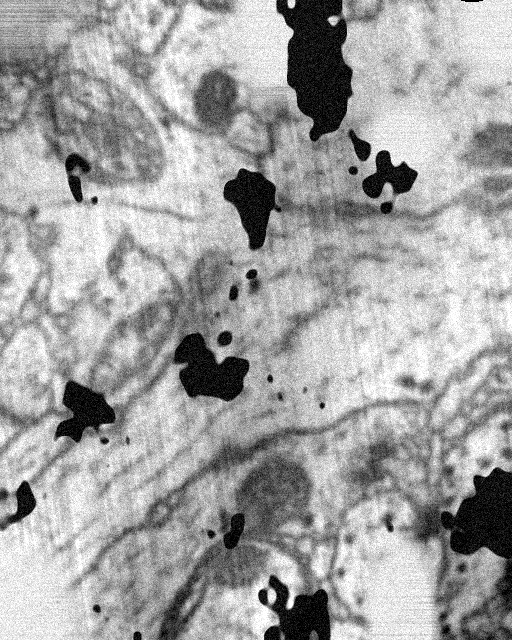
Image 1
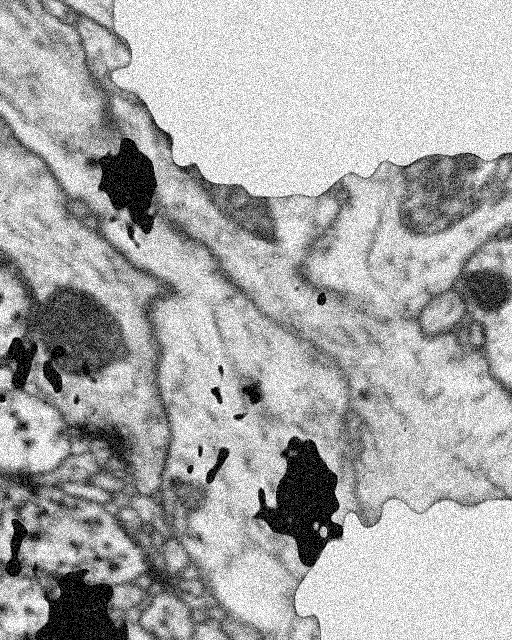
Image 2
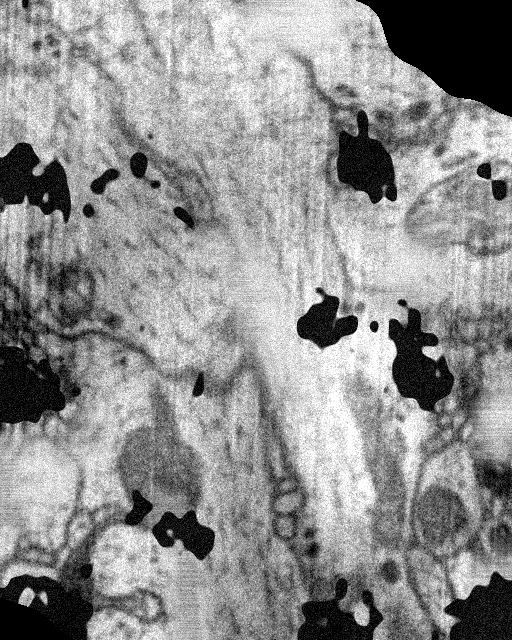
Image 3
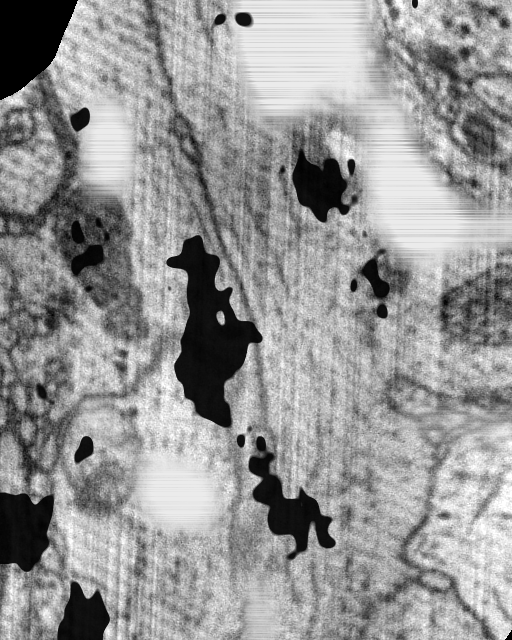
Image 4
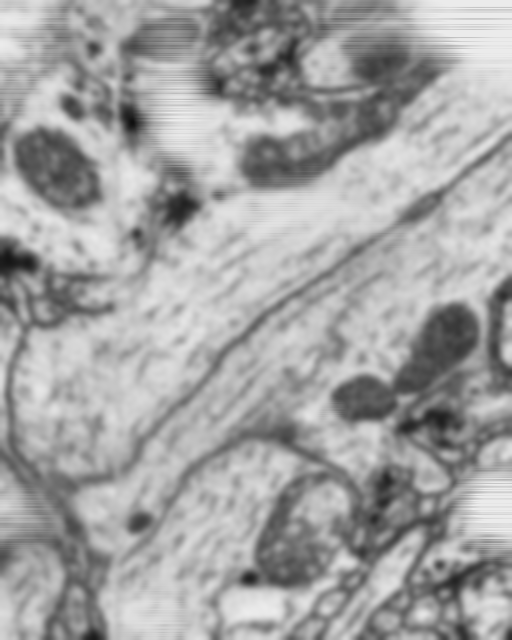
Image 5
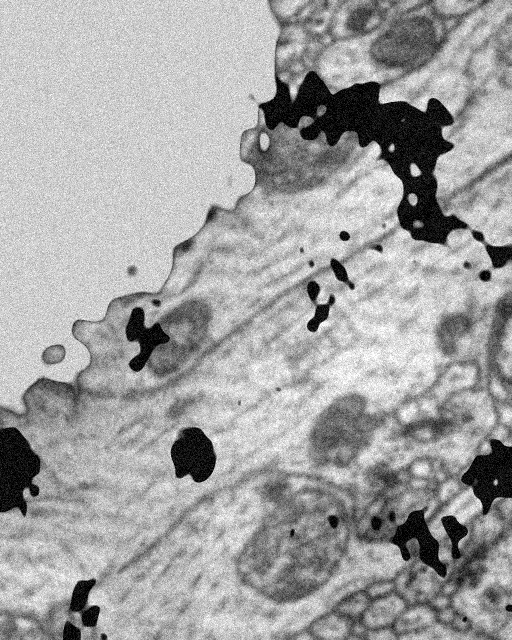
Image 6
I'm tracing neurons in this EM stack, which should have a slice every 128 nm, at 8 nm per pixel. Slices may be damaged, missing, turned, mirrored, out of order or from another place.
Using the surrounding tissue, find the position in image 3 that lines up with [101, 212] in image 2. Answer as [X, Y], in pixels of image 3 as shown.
[282, 507]

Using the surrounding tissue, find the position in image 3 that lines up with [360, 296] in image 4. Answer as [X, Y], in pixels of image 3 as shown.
[358, 290]

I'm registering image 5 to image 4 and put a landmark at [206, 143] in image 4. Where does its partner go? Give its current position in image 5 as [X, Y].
[395, 200]

